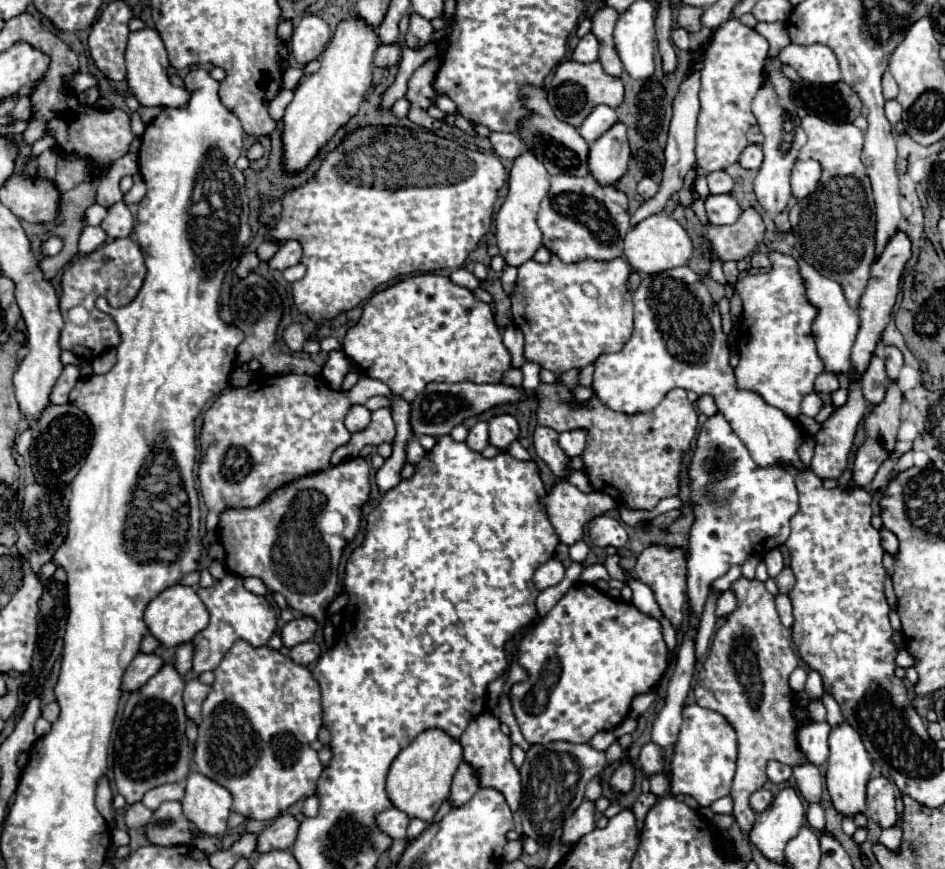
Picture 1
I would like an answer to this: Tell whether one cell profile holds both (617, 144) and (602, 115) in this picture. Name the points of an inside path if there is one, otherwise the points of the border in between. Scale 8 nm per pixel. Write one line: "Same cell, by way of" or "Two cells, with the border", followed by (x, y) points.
Two cells, with the border (590, 145), (618, 121)

